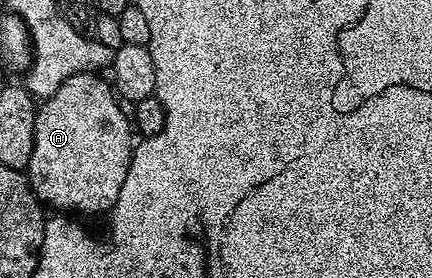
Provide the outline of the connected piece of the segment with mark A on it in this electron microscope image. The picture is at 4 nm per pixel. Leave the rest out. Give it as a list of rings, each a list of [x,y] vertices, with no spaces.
[[[92,71],[68,77],[68,81],[64,81],[64,85],[60,85],[60,89],[52,93],[52,97],[41,100],[38,107],[34,148],[24,175],[39,204],[47,208],[55,207],[58,210],[55,212],[58,213],[74,213],[70,211],[83,211],[86,215],[98,215],[101,211],[102,214],[109,213],[116,205],[116,197],[120,197],[124,177],[128,177],[128,165],[130,158],[134,156],[136,146],[136,139],[132,134],[132,119],[127,112],[126,115],[122,112],[123,104],[113,86],[101,78],[103,78],[101,74]]]

